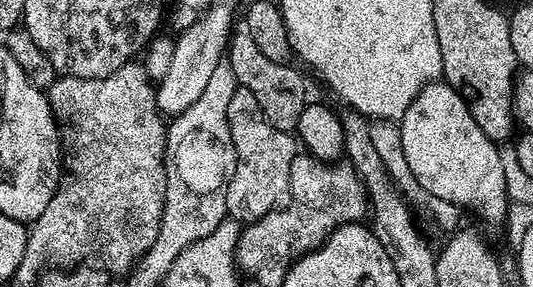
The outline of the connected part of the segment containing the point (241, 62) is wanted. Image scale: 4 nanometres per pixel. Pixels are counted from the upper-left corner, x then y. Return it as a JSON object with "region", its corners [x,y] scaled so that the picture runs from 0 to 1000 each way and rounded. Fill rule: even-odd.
{"region":[[[447,105],[432,129],[432,150],[422,185],[422,206],[435,230],[435,258],[443,258],[448,296],[473,314],[480,355],[488,355],[488,383],[495,383],[495,411],[510,425],[525,453],[550,463],[559,443],[563,383],[578,359],[574,334],[574,279],[550,237],[550,220],[510,216],[501,202],[473,136],[473,118]]]}

